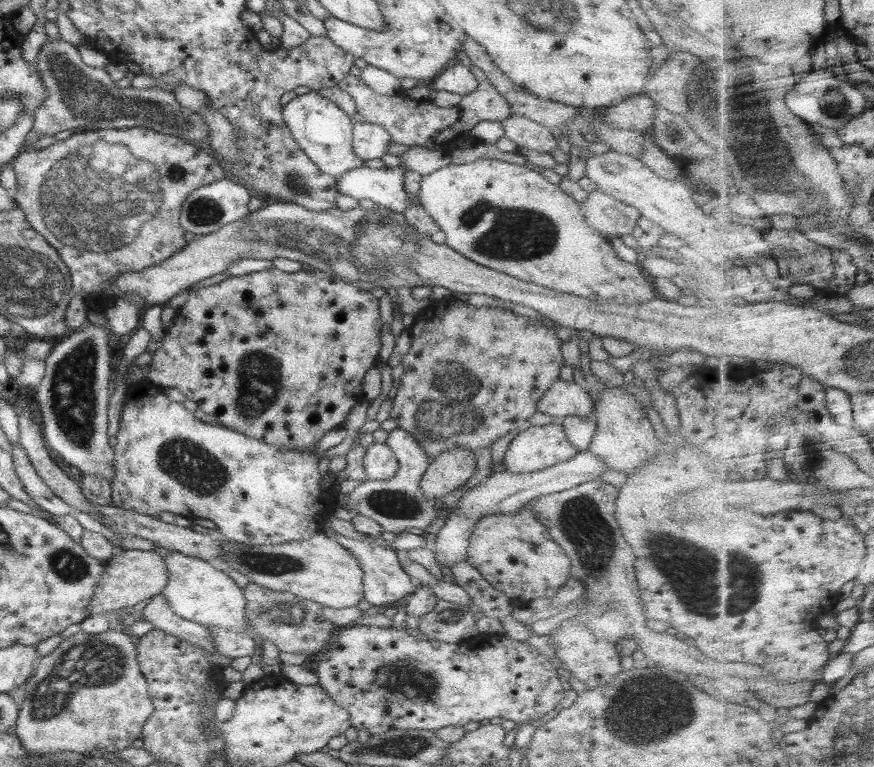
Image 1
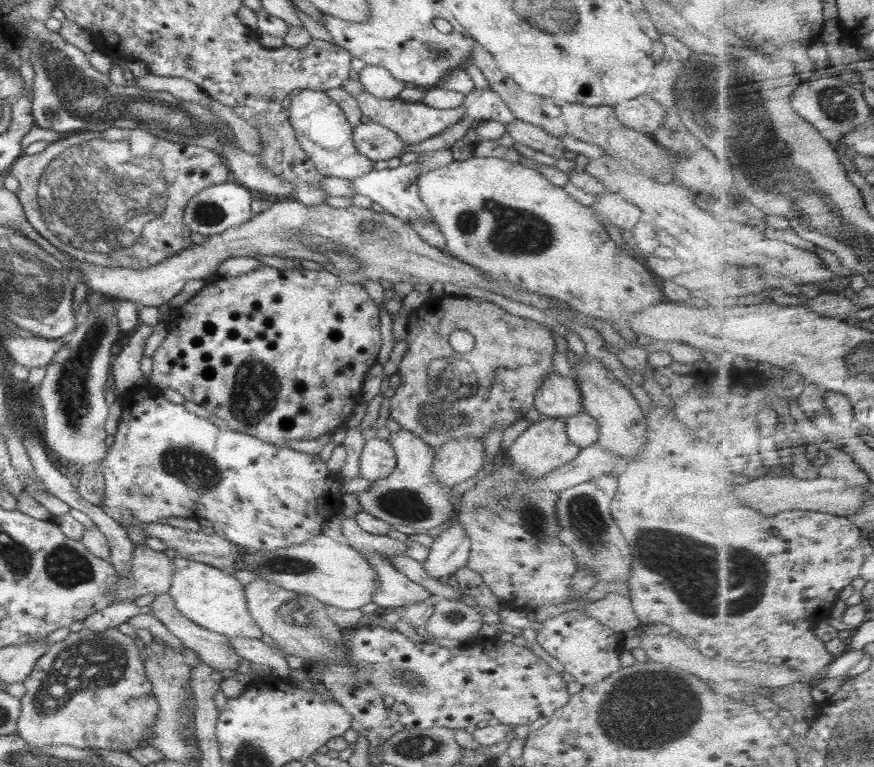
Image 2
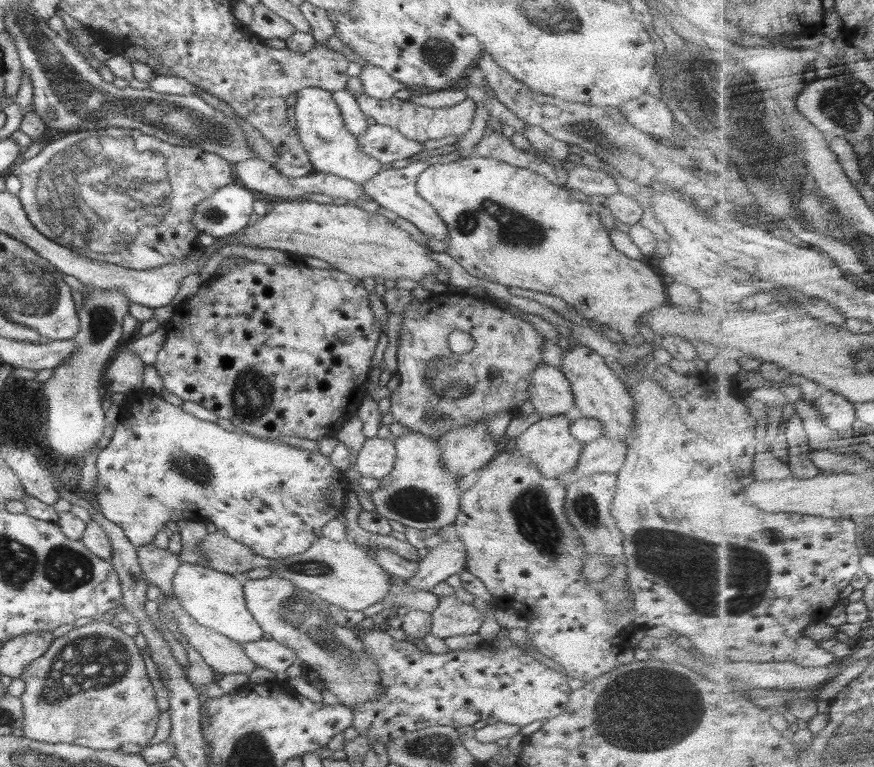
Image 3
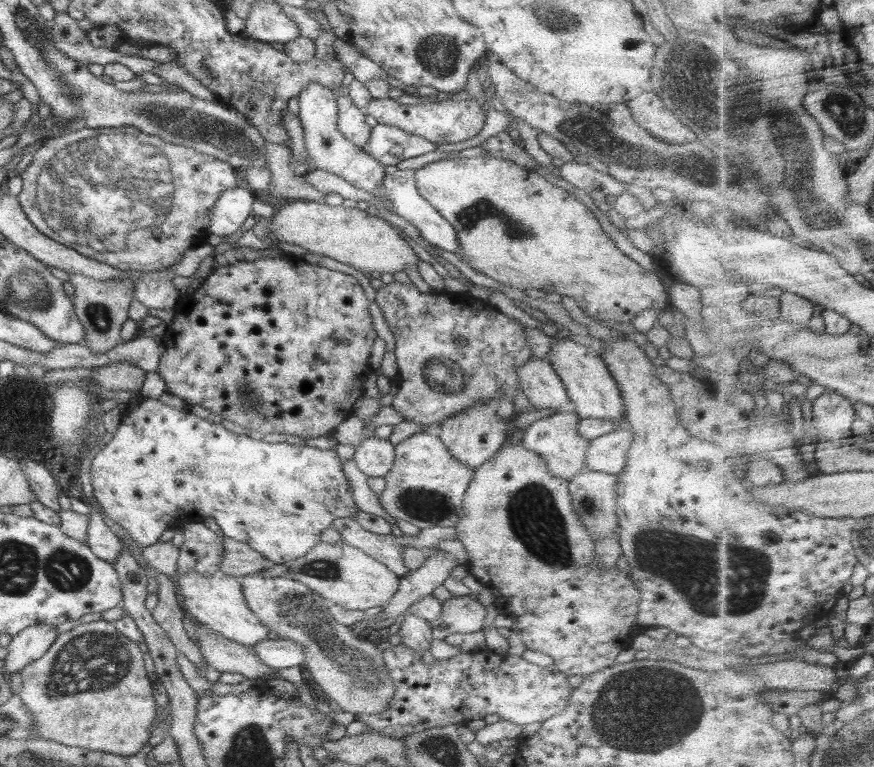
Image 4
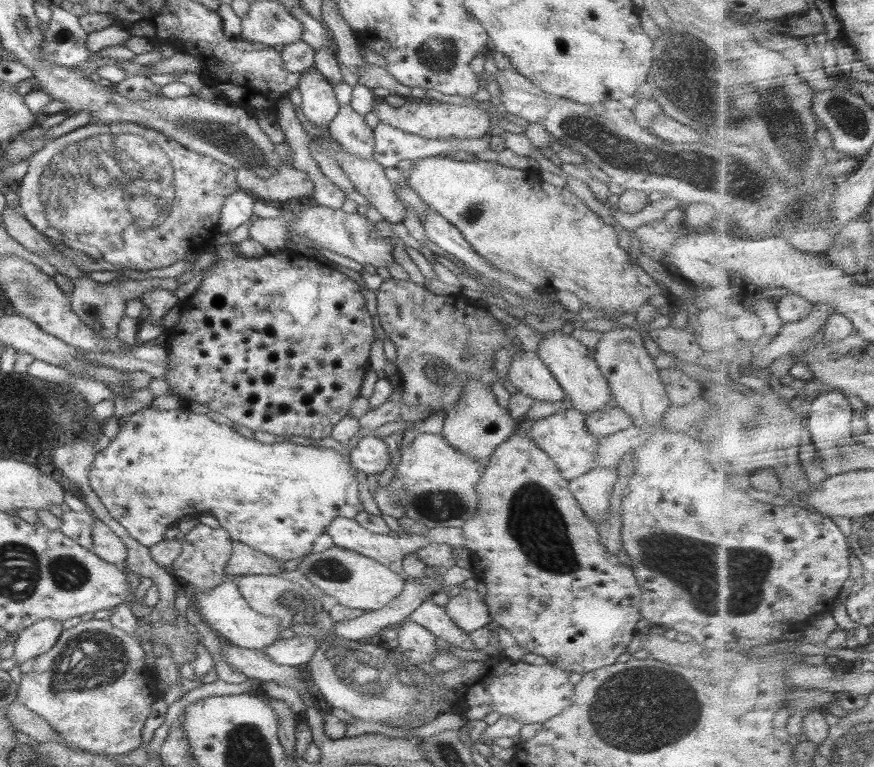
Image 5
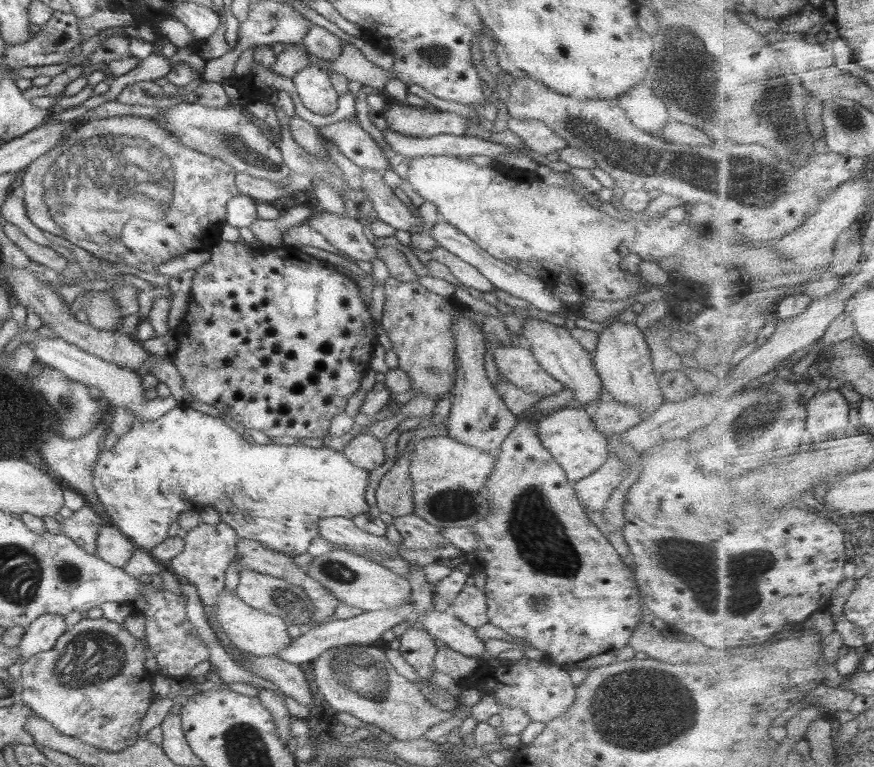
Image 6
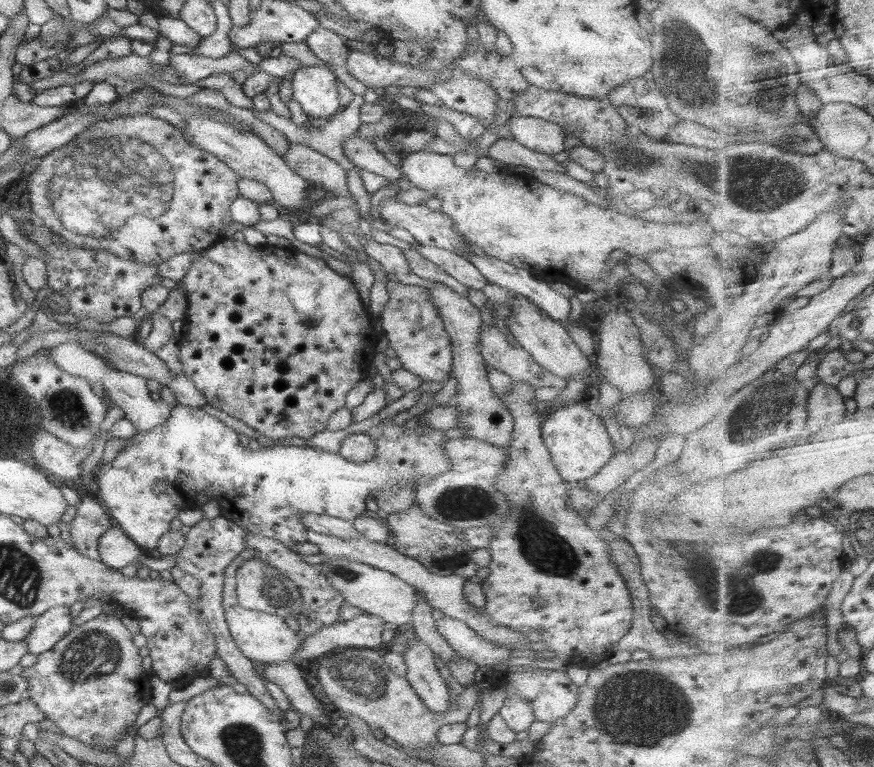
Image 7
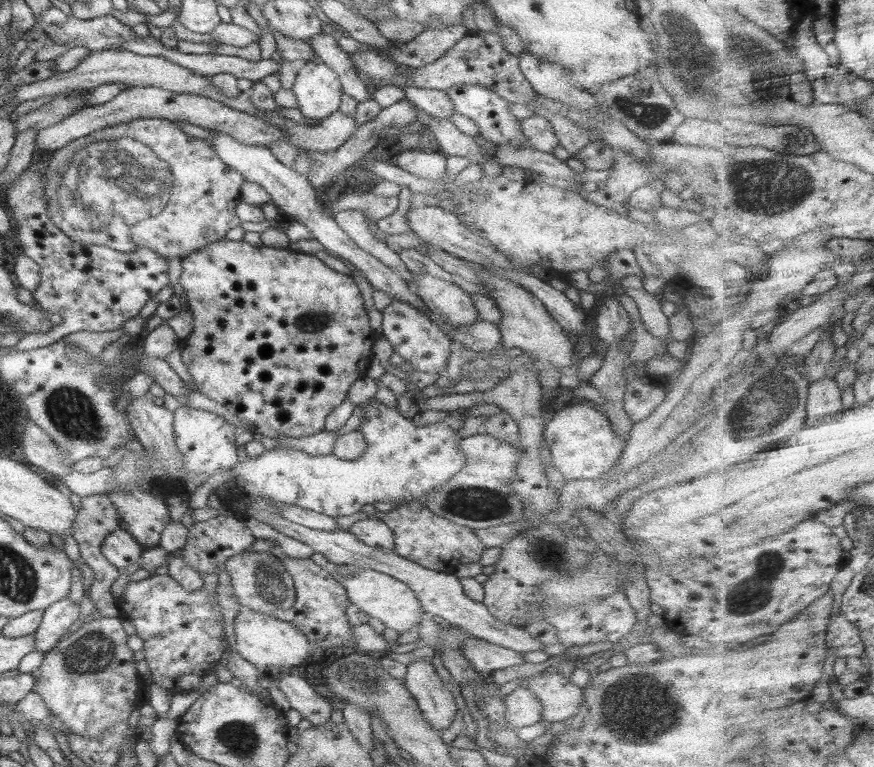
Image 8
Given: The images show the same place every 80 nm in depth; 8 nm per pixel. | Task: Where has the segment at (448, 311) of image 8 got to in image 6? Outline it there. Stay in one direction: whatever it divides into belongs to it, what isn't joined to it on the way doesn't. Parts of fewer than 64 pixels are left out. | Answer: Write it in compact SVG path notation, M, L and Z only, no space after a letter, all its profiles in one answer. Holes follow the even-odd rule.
M456 315L451 329L455 334L457 374L450 396L452 406L447 417L448 436L468 446L495 455L507 434L515 427L518 418L506 407L502 397L486 376L484 369L486 342L479 324L464 315Z

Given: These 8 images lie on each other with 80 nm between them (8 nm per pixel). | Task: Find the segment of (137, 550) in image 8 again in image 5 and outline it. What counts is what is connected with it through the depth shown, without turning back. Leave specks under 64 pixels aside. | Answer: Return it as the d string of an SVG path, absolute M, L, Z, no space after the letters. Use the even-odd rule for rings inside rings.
M94 518L92 523L92 553L101 560L115 564L122 569L126 564L126 546L104 522Z

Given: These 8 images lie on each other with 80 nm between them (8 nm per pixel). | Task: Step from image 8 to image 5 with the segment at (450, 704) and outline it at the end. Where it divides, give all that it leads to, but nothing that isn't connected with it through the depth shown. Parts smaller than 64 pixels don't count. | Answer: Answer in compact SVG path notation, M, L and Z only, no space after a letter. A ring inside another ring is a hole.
M412 618L402 627L397 628L399 644L398 652L405 652L405 655L413 664L421 665L423 662L431 662L435 657L437 646L435 636L426 628L413 622Z

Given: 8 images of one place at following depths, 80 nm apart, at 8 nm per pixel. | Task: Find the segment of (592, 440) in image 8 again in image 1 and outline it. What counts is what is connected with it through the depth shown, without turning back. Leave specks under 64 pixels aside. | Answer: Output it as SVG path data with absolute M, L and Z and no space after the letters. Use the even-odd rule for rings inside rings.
M558 420L543 426L530 425L526 430L518 431L508 445L501 469L517 474L538 472L570 460L577 451L577 448L570 444Z

